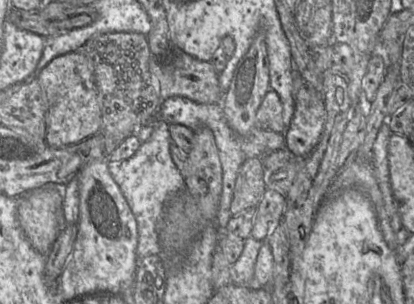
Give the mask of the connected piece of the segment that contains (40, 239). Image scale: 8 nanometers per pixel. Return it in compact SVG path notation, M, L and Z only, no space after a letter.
M44 186L19 198L19 225L31 246L47 256L65 224L63 188Z

